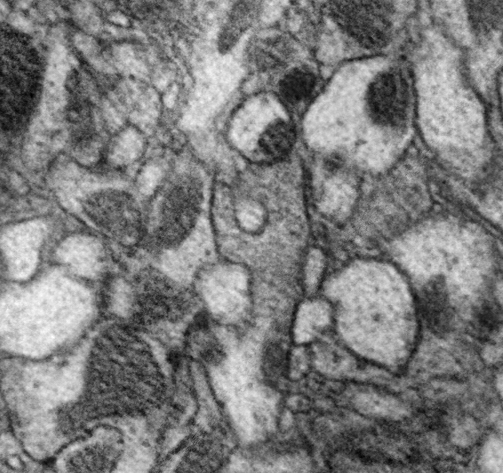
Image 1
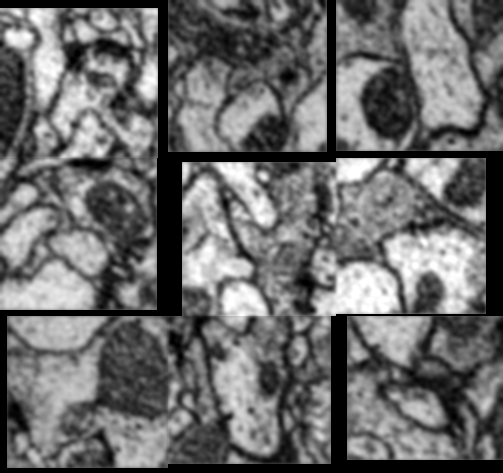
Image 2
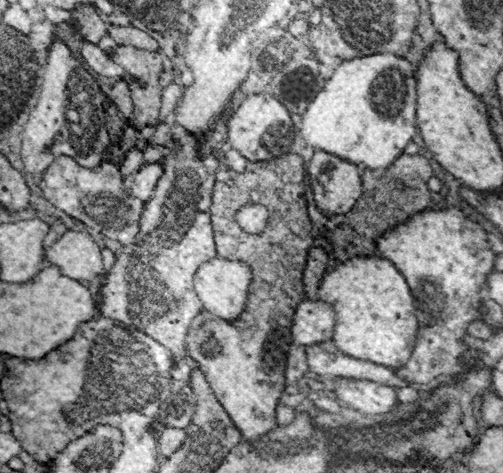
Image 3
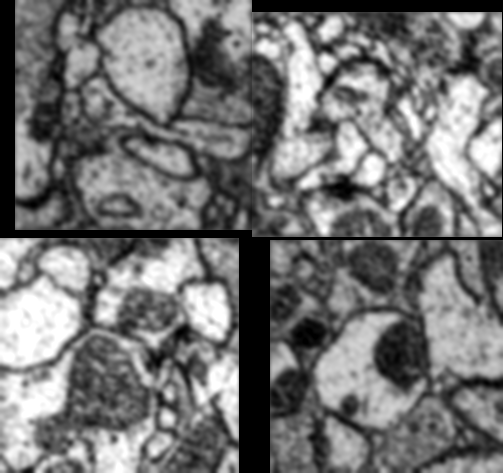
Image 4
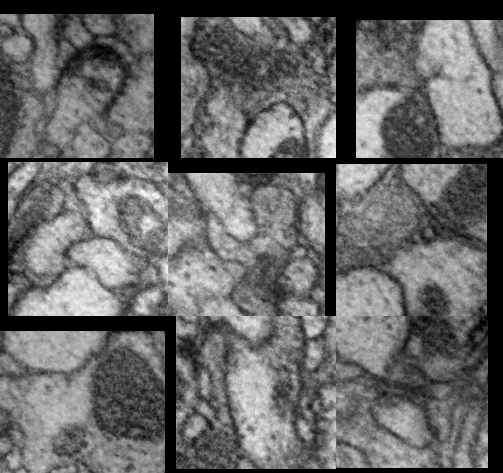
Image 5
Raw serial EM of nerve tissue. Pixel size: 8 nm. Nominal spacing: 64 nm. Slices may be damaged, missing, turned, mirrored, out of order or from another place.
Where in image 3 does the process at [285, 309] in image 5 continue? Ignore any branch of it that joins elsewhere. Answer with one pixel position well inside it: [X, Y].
[313, 325]

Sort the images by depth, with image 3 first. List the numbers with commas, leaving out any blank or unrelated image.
3, 1, 4, 2, 5

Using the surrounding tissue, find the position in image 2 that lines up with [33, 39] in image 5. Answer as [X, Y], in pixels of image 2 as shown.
[38, 33]

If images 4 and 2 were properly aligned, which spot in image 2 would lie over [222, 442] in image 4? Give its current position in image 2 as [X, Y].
[225, 442]

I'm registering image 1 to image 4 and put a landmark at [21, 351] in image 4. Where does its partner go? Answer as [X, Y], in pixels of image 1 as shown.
[41, 340]

